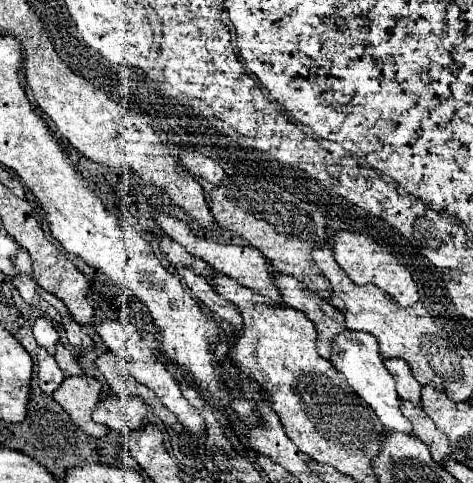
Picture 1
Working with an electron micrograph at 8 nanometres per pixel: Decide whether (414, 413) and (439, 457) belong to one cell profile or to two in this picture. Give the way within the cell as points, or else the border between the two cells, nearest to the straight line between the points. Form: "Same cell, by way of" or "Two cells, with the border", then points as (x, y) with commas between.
Same cell, by way of (438, 442)

